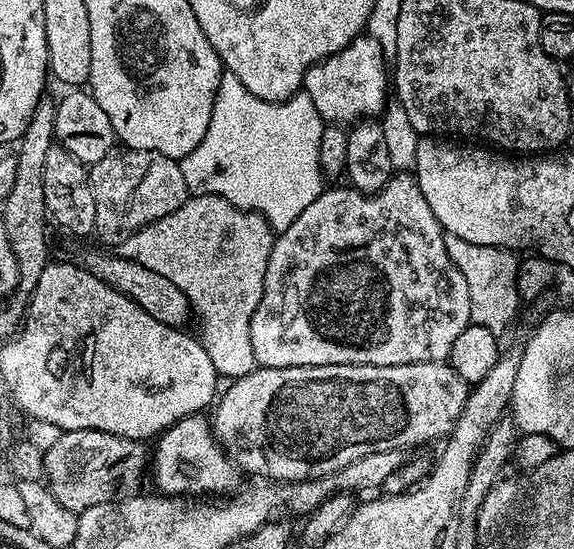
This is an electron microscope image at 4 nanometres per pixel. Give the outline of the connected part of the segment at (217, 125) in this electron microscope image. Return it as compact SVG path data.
M223 73L212 120L204 140L180 160L191 195L215 194L236 208L262 215L271 230L287 230L300 212L324 191L320 168L320 136L324 120L304 92L282 102L252 96L236 75Z

